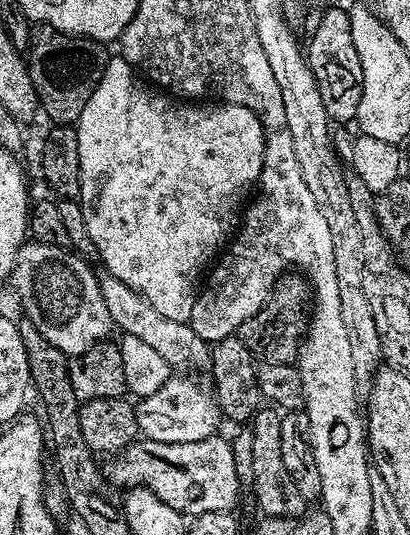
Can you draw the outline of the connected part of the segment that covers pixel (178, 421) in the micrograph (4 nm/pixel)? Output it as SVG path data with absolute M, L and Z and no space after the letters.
M172 375L160 391L141 398L134 414L139 434L147 441L156 443L196 443L205 437L213 437L219 432L220 410L211 390L206 389L190 375Z

